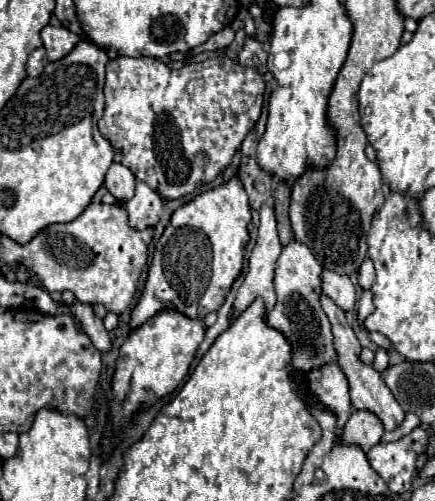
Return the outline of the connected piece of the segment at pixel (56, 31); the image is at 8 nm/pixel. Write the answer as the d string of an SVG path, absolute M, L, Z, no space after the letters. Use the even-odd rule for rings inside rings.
M47 24L41 30L41 40L43 40L43 48L47 52L49 60L61 60L63 56L67 56L67 52L71 52L71 48L75 48L75 44L79 42L79 36L75 32L71 32L65 26L51 26Z

